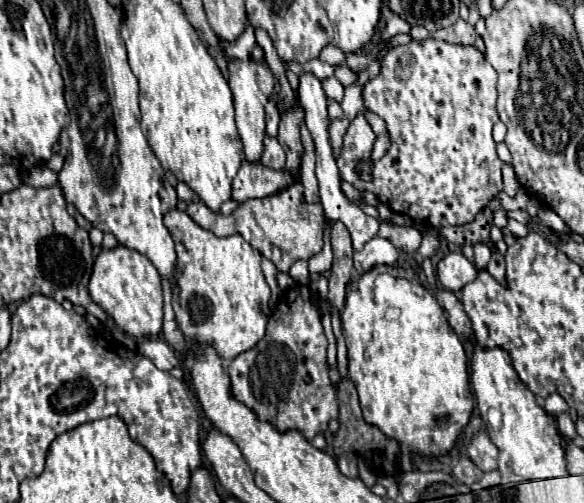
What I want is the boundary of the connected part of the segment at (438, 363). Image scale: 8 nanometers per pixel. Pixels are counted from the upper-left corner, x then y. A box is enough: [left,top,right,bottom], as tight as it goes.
[342,265,474,457]

